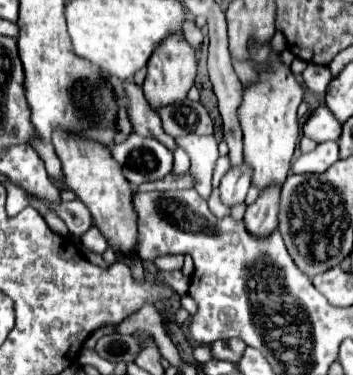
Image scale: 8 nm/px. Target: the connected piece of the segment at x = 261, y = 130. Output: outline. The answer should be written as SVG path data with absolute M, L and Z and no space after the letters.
M269 44L255 54L255 62L271 62L269 72L259 74L259 82L245 88L245 98L239 108L239 120L245 140L245 164L253 170L253 184L259 192L277 184L283 186L289 162L293 158L297 140L299 140L299 122L297 108L303 100L303 86L295 80L289 68L281 64L279 58L273 58Z

